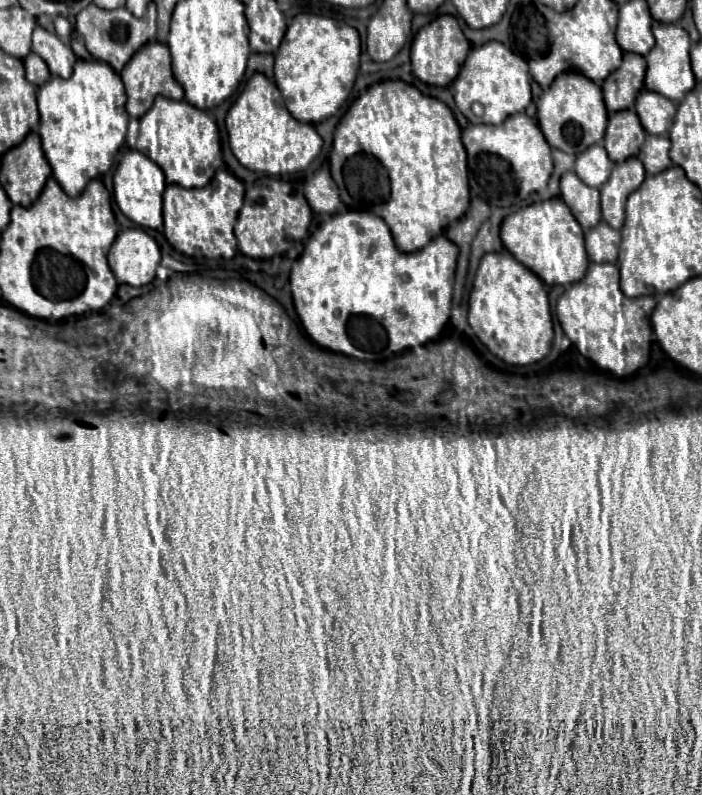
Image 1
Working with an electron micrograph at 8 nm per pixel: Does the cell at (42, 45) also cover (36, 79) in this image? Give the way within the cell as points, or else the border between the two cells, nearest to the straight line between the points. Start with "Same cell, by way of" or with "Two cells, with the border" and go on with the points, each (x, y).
Two cells, with the border (32, 52), (42, 57), (43, 61), (46, 61), (52, 76)

